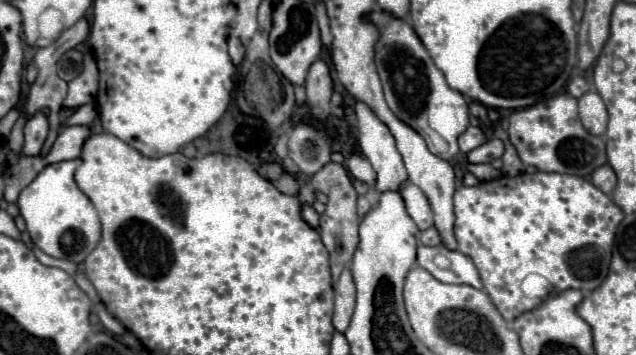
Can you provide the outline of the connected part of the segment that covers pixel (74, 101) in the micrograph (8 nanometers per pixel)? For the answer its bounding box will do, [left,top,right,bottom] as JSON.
[64,48,98,108]

